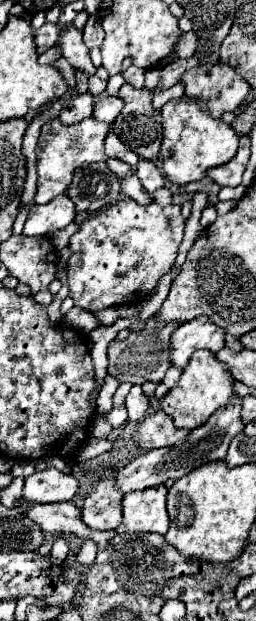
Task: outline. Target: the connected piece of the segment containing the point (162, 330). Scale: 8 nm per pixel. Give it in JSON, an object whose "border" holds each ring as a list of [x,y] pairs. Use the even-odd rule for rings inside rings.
{"border":[[[151,316],[145,324],[145,328],[131,332],[129,338],[123,342],[111,342],[109,346],[109,374],[115,376],[119,382],[131,382],[131,384],[143,384],[143,382],[155,382],[159,384],[165,376],[165,372],[173,366],[171,364],[171,334],[175,328],[179,328],[181,322],[159,322],[155,316]]]}

